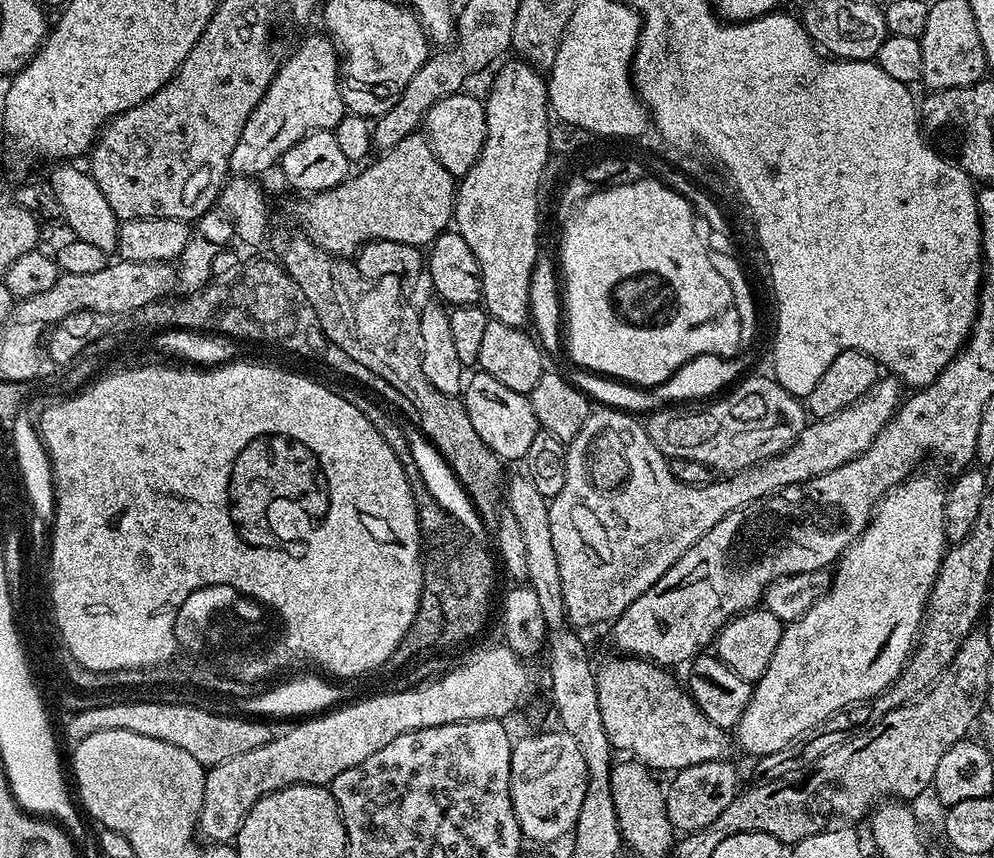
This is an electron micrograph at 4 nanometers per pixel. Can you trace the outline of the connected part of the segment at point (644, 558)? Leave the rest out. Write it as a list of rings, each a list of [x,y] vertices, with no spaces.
[[[895,378],[877,380],[876,385],[868,390],[862,398],[858,398],[858,402],[854,402],[849,408],[844,408],[830,417],[805,423],[800,437],[785,452],[779,452],[777,456],[771,456],[770,459],[763,460],[762,463],[755,464],[752,468],[743,468],[741,472],[729,475],[727,478],[713,479],[712,483],[706,486],[686,486],[686,482],[678,482],[678,478],[672,472],[669,457],[663,456],[658,450],[658,446],[654,446],[654,442],[648,436],[647,427],[641,421],[639,424],[636,421],[639,419],[635,415],[605,406],[599,409],[601,412],[589,411],[582,430],[578,430],[578,434],[567,445],[566,482],[562,486],[562,490],[558,490],[558,494],[548,505],[550,539],[554,541],[554,554],[558,554],[558,574],[562,574],[562,598],[566,602],[568,621],[580,630],[584,630],[587,624],[600,624],[603,620],[615,621],[616,617],[621,616],[628,609],[630,602],[634,602],[634,598],[646,594],[646,590],[650,590],[650,586],[654,586],[654,582],[658,582],[658,578],[662,578],[662,574],[666,574],[666,570],[670,570],[670,566],[674,566],[674,562],[678,562],[678,558],[682,558],[682,554],[686,554],[686,550],[690,550],[690,546],[694,546],[694,542],[698,542],[710,530],[714,530],[714,526],[718,526],[718,522],[722,522],[722,518],[726,518],[734,510],[746,507],[747,504],[753,504],[755,500],[776,495],[781,488],[789,488],[791,484],[803,484],[805,480],[812,480],[815,476],[821,476],[830,470],[838,470],[838,466],[858,458],[858,454],[866,451],[874,442],[874,438],[878,438],[878,434],[886,426],[886,422],[890,422],[893,412],[896,411],[902,400],[900,388],[902,389],[901,381]]]

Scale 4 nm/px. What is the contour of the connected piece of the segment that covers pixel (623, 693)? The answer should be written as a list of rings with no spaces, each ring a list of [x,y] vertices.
[[[616,654],[613,657],[595,669],[596,711],[603,735],[605,732],[609,742],[624,752],[620,754],[639,760],[649,770],[665,768],[668,774],[698,762],[726,760],[733,755],[729,733],[714,726],[702,714],[691,695],[676,685],[675,678],[668,673],[671,671],[639,656]]]

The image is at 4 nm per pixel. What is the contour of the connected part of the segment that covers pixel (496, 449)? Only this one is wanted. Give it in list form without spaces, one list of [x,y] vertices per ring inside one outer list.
[[[479,370],[467,377],[462,389],[462,401],[466,414],[474,430],[478,430],[478,438],[486,442],[490,451],[505,462],[523,461],[526,450],[530,450],[530,442],[534,442],[538,425],[534,418],[532,403],[527,395],[518,390],[510,390],[510,386],[502,386],[498,378],[490,378],[490,374]]]

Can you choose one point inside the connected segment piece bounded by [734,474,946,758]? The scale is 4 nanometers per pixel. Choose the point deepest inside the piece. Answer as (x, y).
(851, 645)

